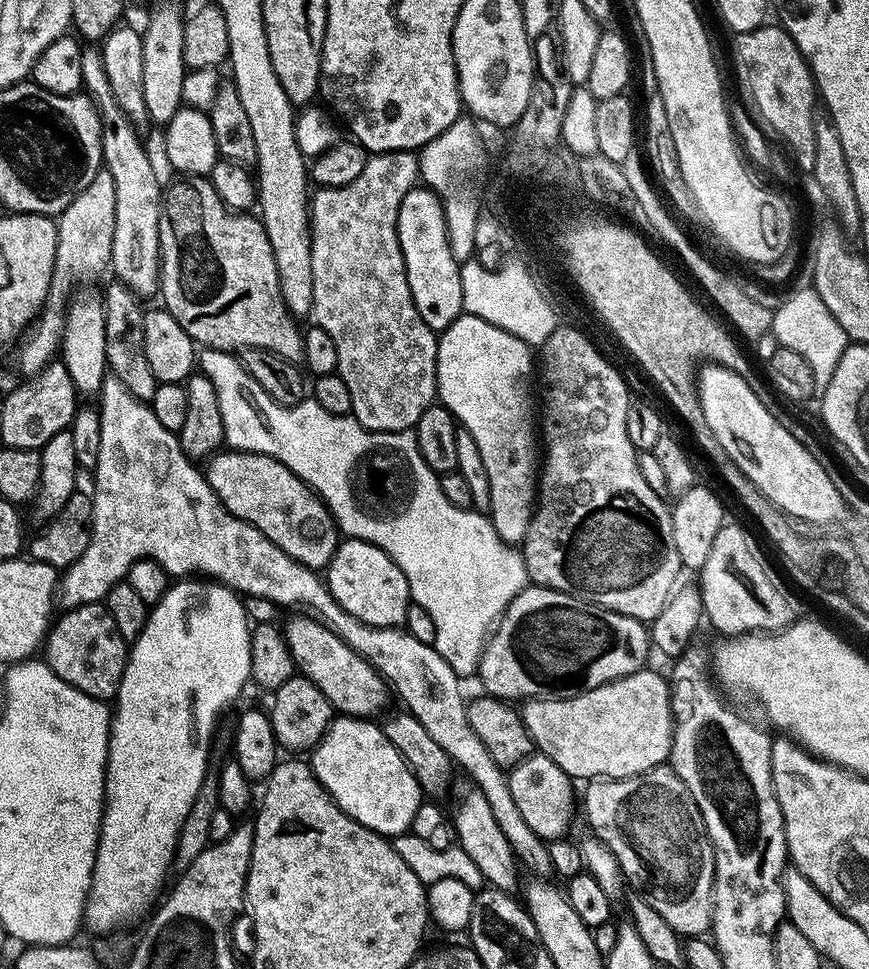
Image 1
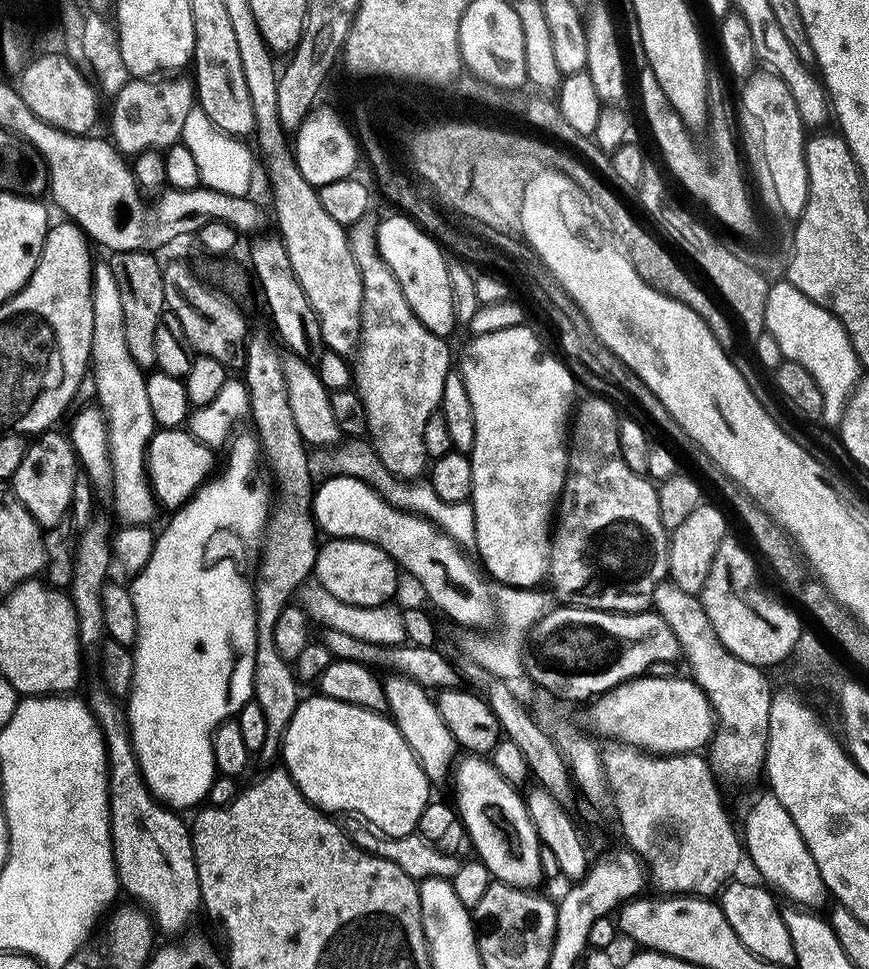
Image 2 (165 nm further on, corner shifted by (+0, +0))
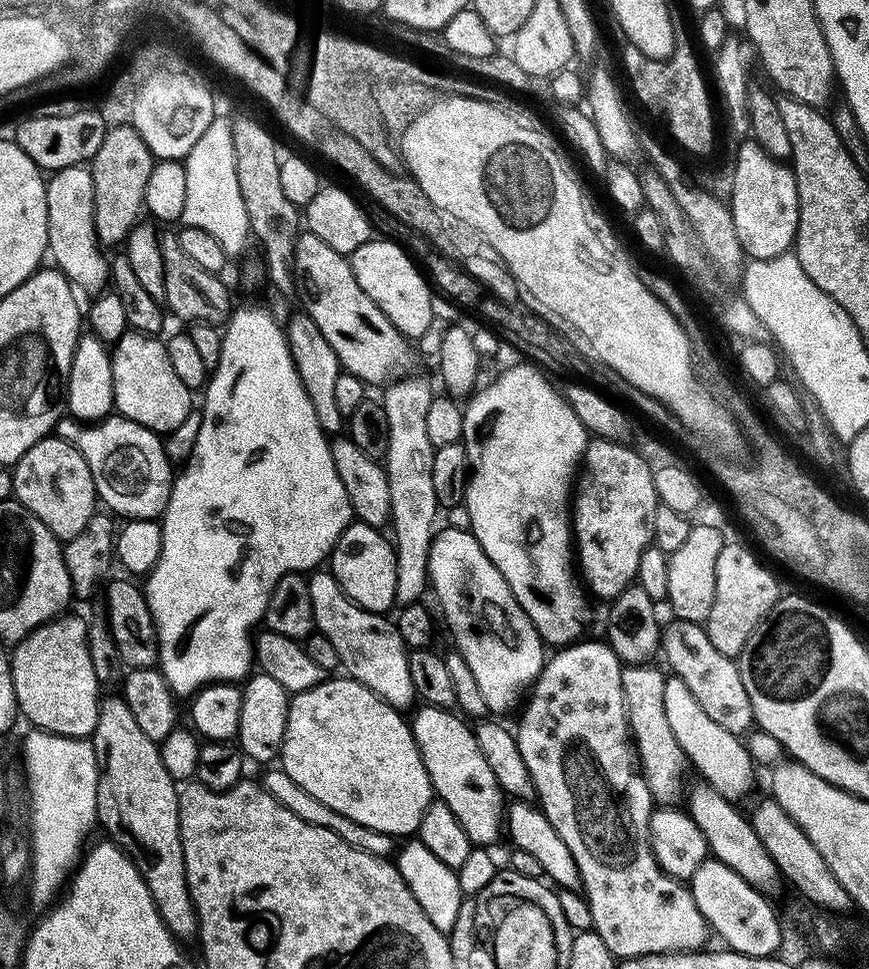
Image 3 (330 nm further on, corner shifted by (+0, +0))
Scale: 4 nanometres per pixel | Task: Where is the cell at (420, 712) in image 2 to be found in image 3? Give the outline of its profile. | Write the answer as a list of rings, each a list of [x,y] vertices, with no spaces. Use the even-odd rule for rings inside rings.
[[[317,570],[311,573],[308,585],[310,602],[314,602],[316,631],[334,642],[343,671],[348,671],[345,673],[351,679],[368,687],[378,699],[384,700],[392,708],[405,710],[412,703],[417,703],[414,678],[410,678],[410,649],[397,625],[391,619],[388,621],[387,615],[359,608],[342,590],[342,586],[338,586],[331,571]]]

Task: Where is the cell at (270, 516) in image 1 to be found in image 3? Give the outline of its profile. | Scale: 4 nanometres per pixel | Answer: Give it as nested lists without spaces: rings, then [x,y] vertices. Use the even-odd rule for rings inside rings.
[[[119,414],[91,426],[76,427],[80,428],[65,427],[62,436],[86,458],[99,503],[103,507],[105,504],[109,513],[124,516],[125,521],[159,521],[168,509],[174,483],[174,464],[168,459],[161,433],[146,430],[146,426],[138,426],[138,422],[130,422]]]

